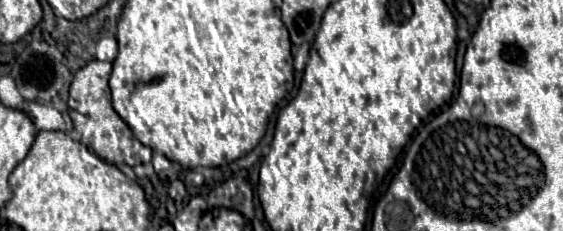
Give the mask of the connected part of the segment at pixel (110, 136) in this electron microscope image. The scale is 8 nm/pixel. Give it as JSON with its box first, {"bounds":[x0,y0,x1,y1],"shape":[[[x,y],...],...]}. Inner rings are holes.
{"bounds":[68,60,152,166],"shape":[[[92,60],[76,72],[68,98],[68,110],[70,110],[74,128],[76,128],[76,132],[80,132],[80,140],[86,146],[90,146],[102,160],[106,160],[110,164],[124,162],[130,166],[138,166],[138,164],[149,163],[152,159],[151,148],[144,146],[136,138],[134,140],[134,134],[128,128],[128,124],[112,108],[112,96],[110,96],[110,88],[108,88],[110,70],[112,70],[110,62]]]}

